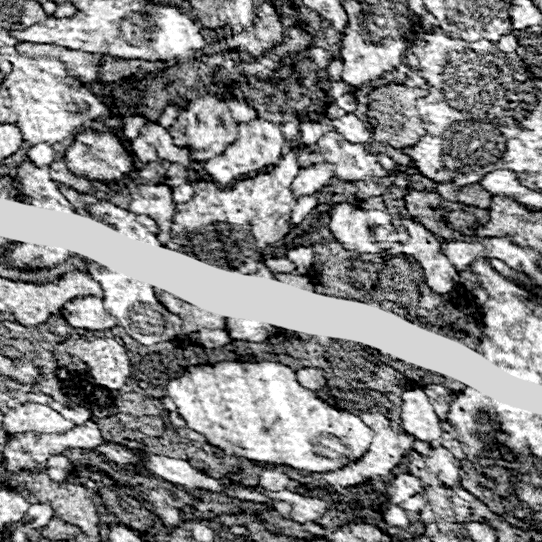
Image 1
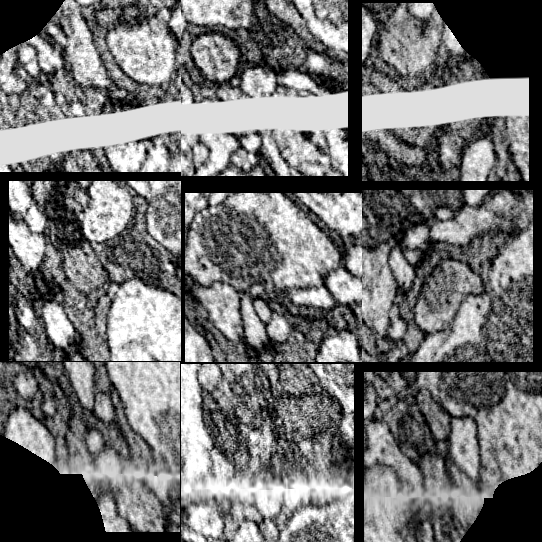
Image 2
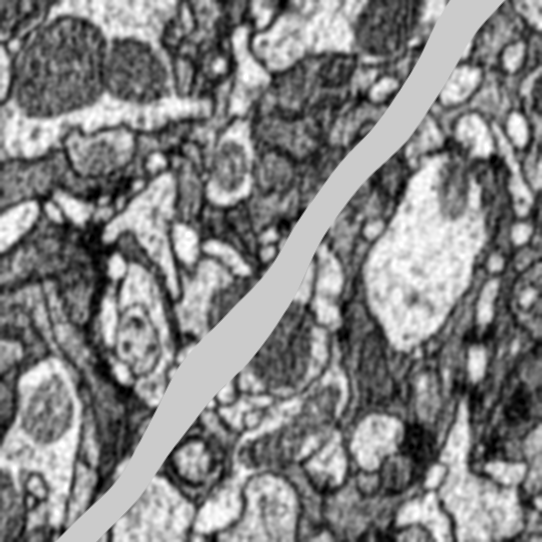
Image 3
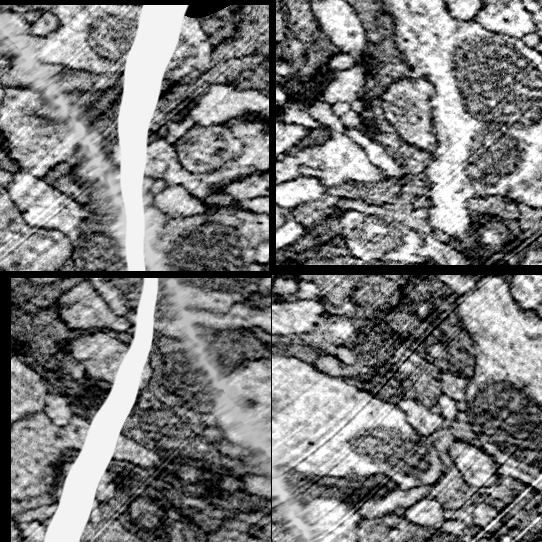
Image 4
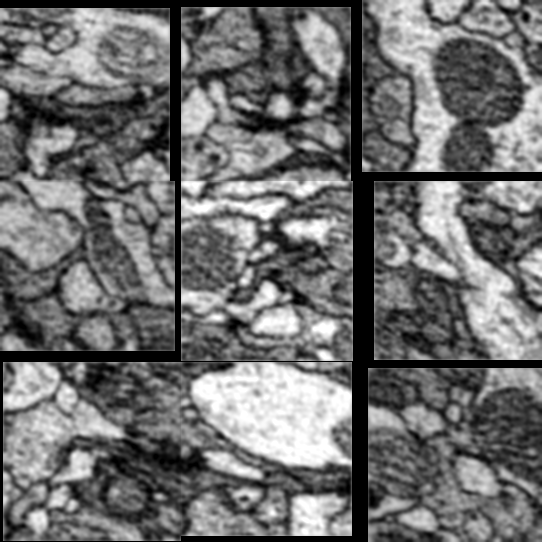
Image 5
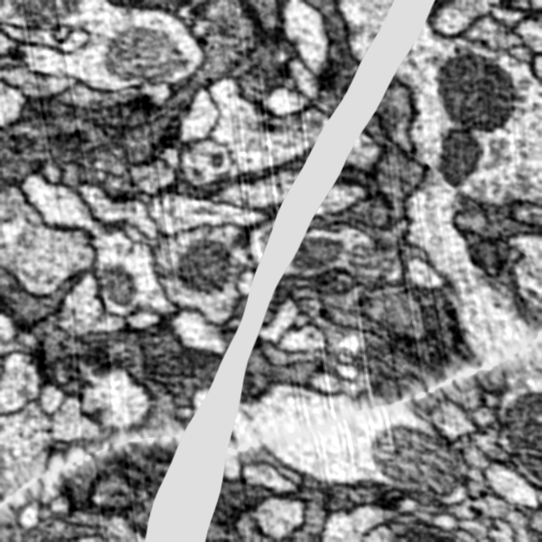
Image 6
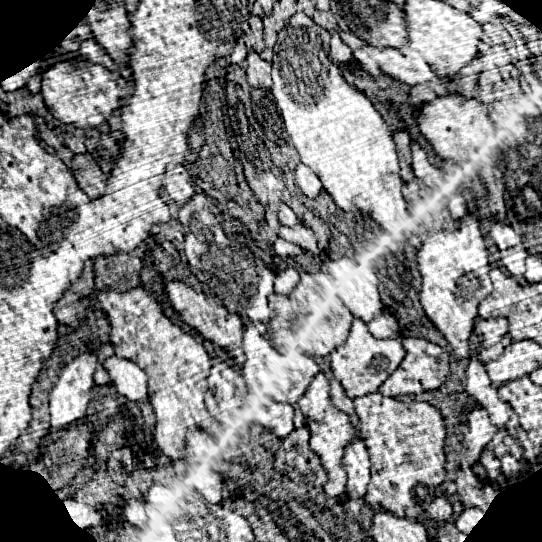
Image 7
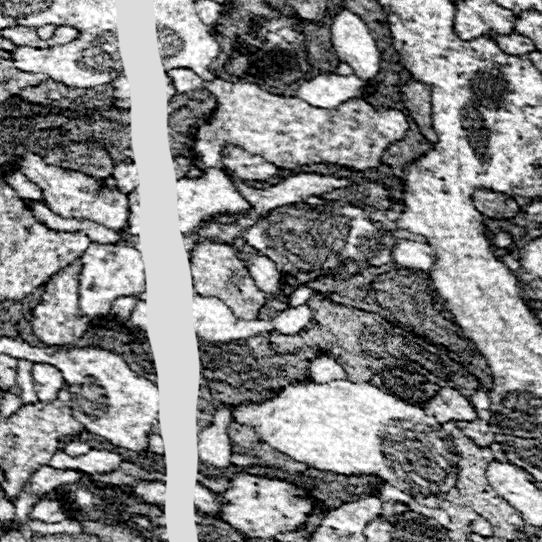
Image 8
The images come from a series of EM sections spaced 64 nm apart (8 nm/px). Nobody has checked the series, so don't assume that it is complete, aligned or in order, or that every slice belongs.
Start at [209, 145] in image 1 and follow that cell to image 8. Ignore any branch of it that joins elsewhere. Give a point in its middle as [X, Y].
[248, 168]

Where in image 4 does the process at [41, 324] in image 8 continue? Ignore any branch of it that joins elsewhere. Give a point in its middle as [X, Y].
[81, 308]

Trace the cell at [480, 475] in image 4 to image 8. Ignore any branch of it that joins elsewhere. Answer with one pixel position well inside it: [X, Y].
[538, 508]

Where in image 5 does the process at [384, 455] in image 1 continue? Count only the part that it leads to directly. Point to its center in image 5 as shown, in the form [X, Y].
[426, 423]

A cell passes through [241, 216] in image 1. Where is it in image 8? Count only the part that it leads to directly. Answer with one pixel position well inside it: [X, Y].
[215, 270]

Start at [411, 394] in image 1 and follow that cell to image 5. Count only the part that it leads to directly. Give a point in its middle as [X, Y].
[454, 413]

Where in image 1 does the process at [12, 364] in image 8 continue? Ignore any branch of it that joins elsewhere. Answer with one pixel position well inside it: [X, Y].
[35, 417]

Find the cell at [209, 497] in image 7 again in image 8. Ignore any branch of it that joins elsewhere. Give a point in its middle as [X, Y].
[287, 132]

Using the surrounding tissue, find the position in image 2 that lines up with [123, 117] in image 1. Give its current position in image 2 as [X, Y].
[257, 48]

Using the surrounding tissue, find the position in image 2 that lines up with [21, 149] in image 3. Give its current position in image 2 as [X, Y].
[509, 242]

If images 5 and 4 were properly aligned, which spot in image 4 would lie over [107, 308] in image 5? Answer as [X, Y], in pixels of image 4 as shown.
[115, 329]

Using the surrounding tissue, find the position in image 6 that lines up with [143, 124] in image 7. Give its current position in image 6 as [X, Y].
[486, 293]

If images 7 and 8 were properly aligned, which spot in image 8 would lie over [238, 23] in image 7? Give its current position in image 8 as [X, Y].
[498, 425]

